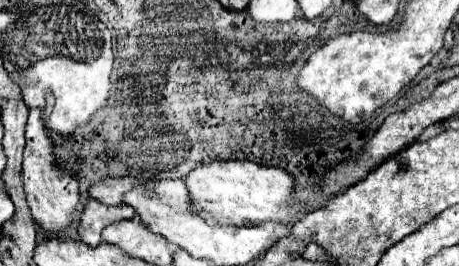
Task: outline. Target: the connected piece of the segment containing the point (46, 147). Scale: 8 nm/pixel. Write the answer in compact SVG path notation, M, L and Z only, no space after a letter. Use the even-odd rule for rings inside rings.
M48 91L46 95L46 107L42 109L30 109L28 125L26 125L26 147L24 147L24 161L22 161L22 181L24 181L24 193L26 201L32 209L32 217L42 223L46 231L52 235L58 235L60 229L64 229L70 223L72 211L78 205L78 181L72 173L62 171L56 165L54 155L54 141L48 135L48 129L44 125L44 119L50 115L54 105L54 97Z

